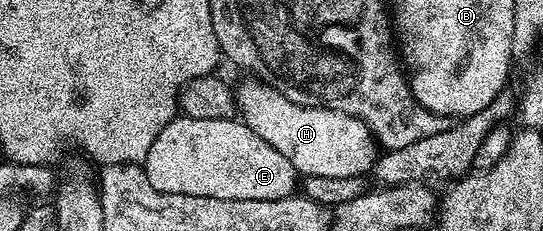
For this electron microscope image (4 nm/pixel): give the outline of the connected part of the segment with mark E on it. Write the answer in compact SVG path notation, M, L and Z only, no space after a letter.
M176 115L154 139L143 169L150 184L161 193L193 194L225 201L277 201L294 195L299 186L299 173L293 164L237 118L199 119Z

